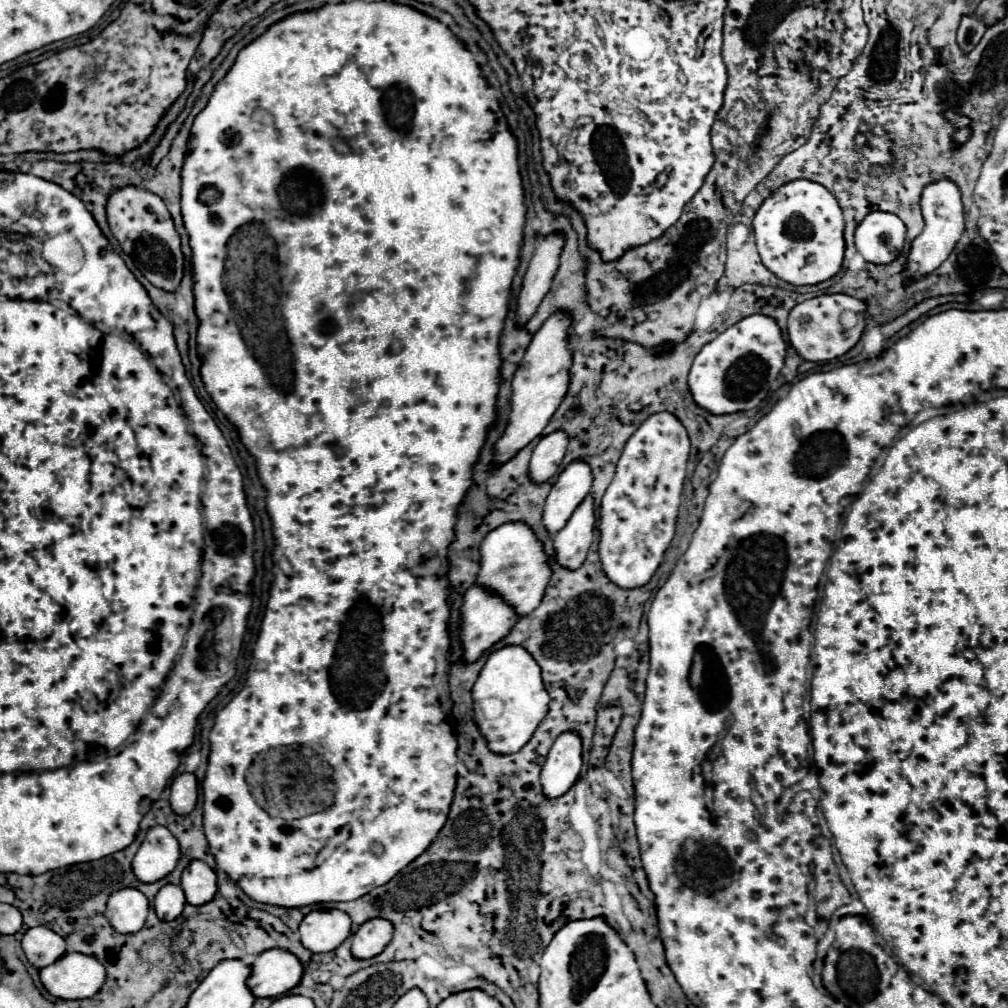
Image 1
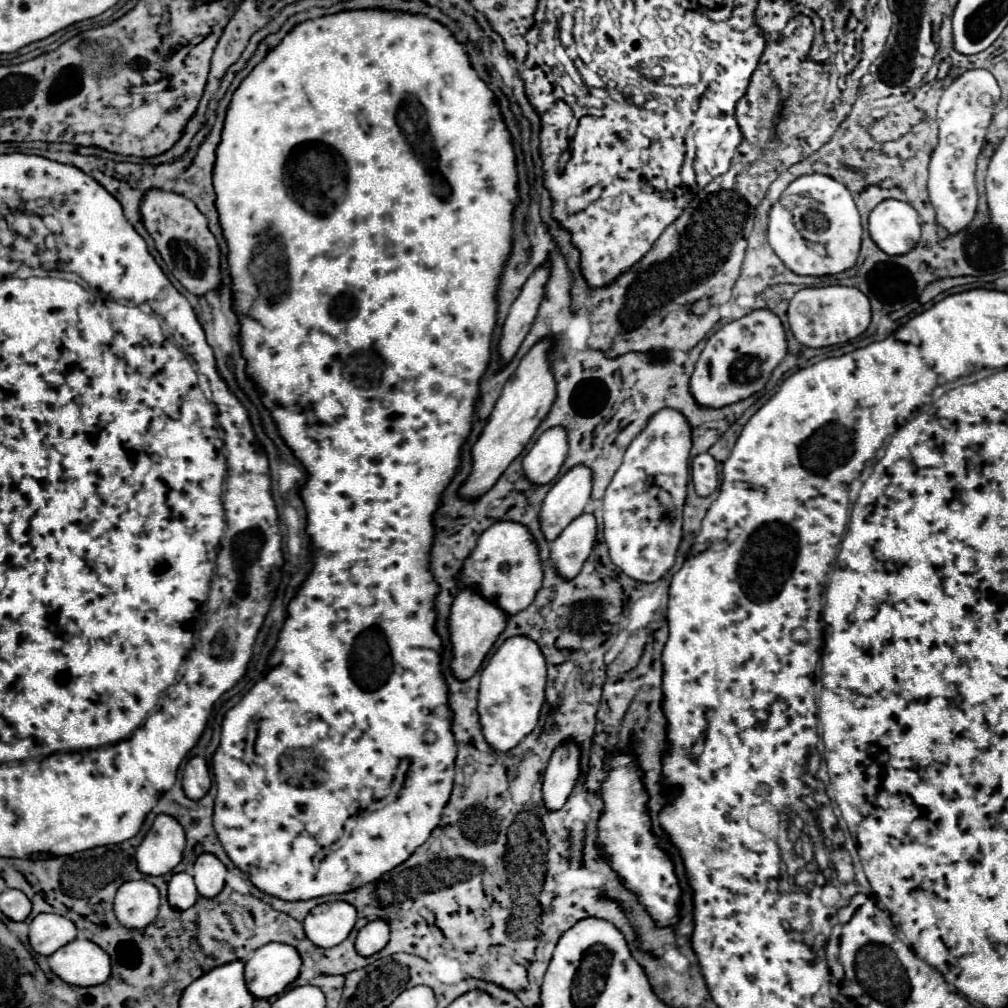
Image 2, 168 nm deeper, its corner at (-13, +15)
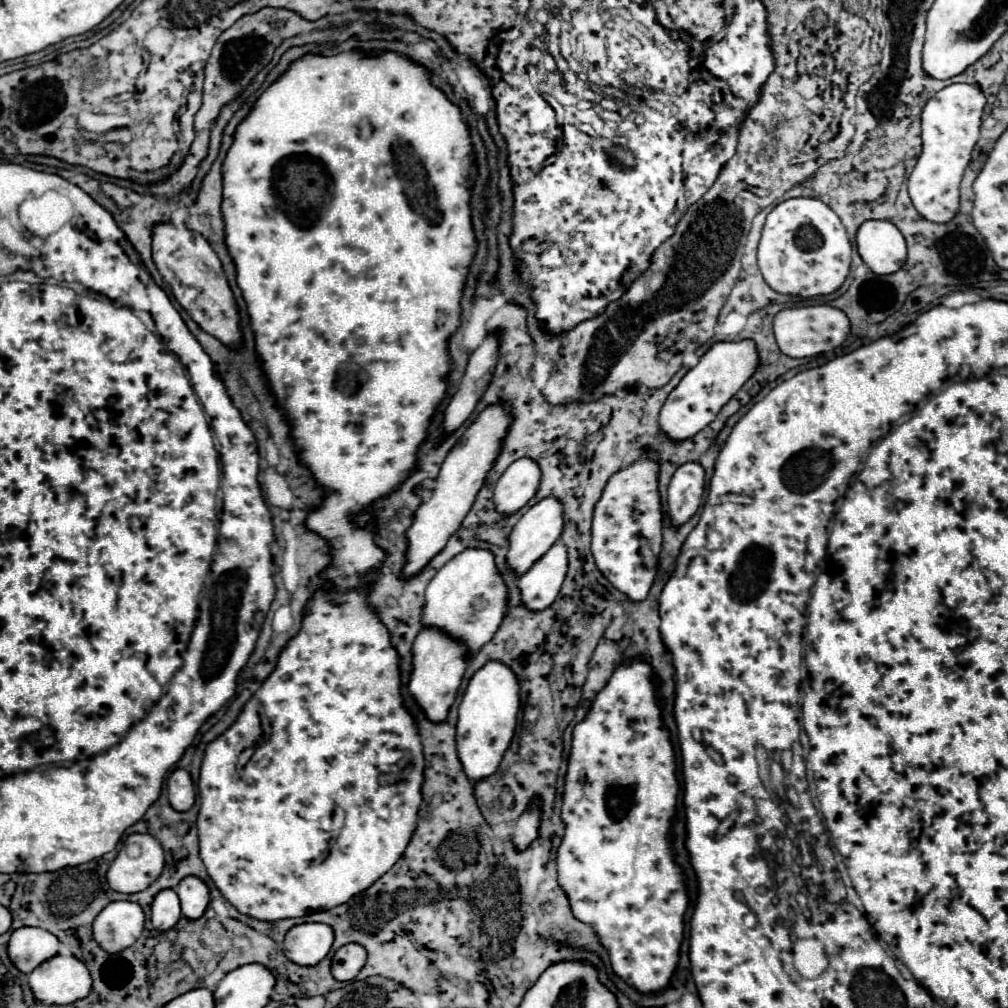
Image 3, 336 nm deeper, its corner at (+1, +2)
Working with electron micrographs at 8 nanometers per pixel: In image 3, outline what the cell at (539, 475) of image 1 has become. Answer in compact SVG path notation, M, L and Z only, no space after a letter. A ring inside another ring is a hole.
M529 458L513 462L495 484L493 490L495 510L503 516L515 514L535 496L539 478L541 470L537 470L537 464L529 462Z

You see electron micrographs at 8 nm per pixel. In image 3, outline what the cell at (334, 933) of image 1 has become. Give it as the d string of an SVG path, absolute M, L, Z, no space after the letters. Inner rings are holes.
M325 924L293 926L283 940L283 954L299 966L315 966L321 962L333 944L333 928Z

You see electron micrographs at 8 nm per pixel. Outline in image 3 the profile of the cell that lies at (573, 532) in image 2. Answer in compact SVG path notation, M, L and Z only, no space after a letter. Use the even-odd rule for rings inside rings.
M563 542L553 544L545 556L541 556L527 574L517 580L521 590L521 602L525 608L537 612L549 608L567 574L567 548Z

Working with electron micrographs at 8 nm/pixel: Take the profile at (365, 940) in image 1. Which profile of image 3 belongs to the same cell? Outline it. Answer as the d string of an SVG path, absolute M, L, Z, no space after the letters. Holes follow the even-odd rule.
M345 944L335 952L331 960L331 974L335 980L349 982L355 980L363 964L365 964L365 950L361 950L361 946L357 944Z

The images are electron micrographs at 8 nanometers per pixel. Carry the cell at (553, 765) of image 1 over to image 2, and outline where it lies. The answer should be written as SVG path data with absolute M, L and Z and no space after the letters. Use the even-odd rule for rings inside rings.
M575 741L561 743L545 769L543 775L543 799L547 809L561 809L571 795L577 777L581 773L581 749Z

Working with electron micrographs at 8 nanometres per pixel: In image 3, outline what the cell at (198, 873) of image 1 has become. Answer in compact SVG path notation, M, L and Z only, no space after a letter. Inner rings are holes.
M189 876L189 878L183 878L179 886L175 886L175 892L181 900L181 912L185 918L197 920L203 916L205 908L209 906L209 890L205 882Z

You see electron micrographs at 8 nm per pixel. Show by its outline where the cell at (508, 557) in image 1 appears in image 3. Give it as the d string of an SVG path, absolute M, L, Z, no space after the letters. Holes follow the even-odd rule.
M463 550L451 558L429 582L425 590L425 604L421 614L423 628L437 628L453 640L467 646L467 656L473 656L489 638L505 614L505 582L495 566L489 550Z

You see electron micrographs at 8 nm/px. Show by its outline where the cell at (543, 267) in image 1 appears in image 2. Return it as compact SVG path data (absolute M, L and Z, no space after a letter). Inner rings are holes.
M545 261L531 273L531 277L527 279L527 283L521 289L521 295L511 305L511 311L507 315L507 321L503 325L503 335L499 341L503 363L511 361L511 357L523 343L525 335L529 333L529 329L537 317L539 305L543 301L545 285L547 285L549 277L551 277L551 263Z

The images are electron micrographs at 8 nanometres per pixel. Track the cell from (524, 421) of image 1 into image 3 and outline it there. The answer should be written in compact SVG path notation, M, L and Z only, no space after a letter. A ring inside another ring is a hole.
M489 406L489 410L483 410L473 422L473 426L469 426L463 432L463 436L457 440L457 444L443 460L441 470L435 478L431 498L415 510L413 522L405 530L407 550L405 550L405 564L399 572L403 580L417 576L431 562L431 558L445 548L449 536L459 530L465 514L473 506L477 490L483 486L489 466L493 466L493 458L497 458L497 438L505 434L505 422L509 422L509 414L505 414L501 406Z

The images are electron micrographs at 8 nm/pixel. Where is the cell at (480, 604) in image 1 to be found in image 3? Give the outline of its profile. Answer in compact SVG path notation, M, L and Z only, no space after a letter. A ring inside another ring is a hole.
M423 628L413 642L411 656L413 656L413 662L411 662L413 670L411 670L407 690L427 720L443 722L447 718L451 704L455 702L455 694L459 690L459 684L461 684L461 678L469 660L467 648L465 644L447 638L437 628Z

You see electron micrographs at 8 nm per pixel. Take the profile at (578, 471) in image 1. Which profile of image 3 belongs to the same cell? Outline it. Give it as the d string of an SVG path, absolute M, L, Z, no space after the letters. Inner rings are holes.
M545 498L537 502L535 506L531 506L509 534L507 566L515 572L515 576L523 576L559 540L561 530L563 530L563 514L561 514L561 504L557 502L557 498Z

